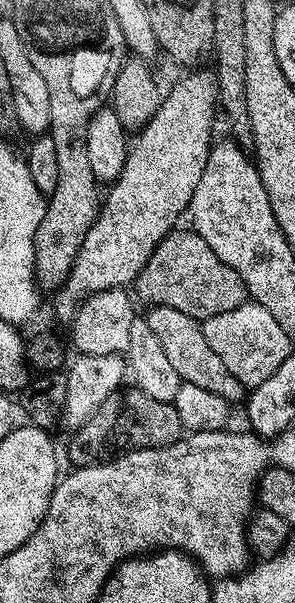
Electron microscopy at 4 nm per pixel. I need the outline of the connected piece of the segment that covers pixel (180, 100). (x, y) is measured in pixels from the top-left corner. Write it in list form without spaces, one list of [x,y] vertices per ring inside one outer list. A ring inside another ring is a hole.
[[[196,68],[185,76],[181,82],[172,86],[172,91],[165,93],[160,99],[158,112],[135,135],[131,143],[126,164],[122,168],[122,176],[107,187],[100,203],[100,211],[96,214],[90,232],[82,240],[82,248],[78,248],[78,256],[72,265],[72,271],[60,289],[55,291],[52,310],[56,318],[64,324],[71,323],[76,316],[76,309],[92,294],[128,288],[135,283],[139,274],[144,271],[156,245],[173,230],[177,229],[180,217],[185,217],[191,207],[194,188],[198,188],[198,180],[202,180],[202,172],[206,168],[208,153],[212,151],[212,121],[218,118],[218,84],[215,73],[211,69]]]

